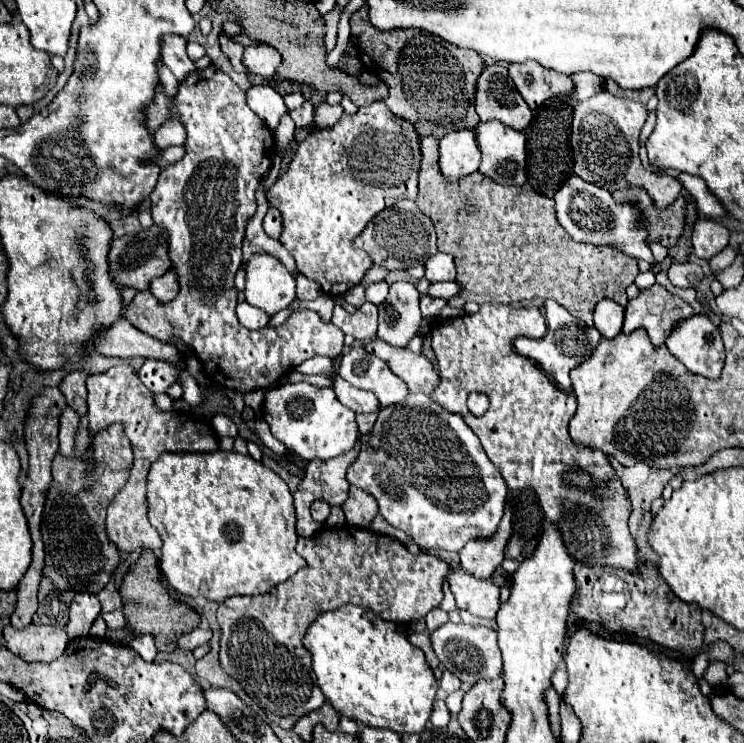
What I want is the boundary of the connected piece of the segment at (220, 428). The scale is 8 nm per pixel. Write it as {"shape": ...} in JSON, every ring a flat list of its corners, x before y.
{"shape":[[214,415,212,425,214,425,214,429,216,429,216,433,218,433,220,437,224,437,224,435,228,435,228,437,236,437,236,435,238,435,236,425,234,425,226,415]]}

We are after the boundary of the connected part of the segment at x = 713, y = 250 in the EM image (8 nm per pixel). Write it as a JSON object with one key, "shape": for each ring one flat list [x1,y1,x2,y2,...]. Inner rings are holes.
{"shape":[[700,217,694,225,692,245,700,259,710,259,728,245,728,229,716,221]]}

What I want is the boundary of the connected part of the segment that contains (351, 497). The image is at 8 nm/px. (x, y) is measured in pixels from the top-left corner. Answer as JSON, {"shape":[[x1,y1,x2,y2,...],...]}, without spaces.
{"shape":[[350,485,348,499,342,505,342,509,344,509,348,525,366,529,366,527,370,527,370,519,378,513,378,503,370,493,362,491,360,487]]}

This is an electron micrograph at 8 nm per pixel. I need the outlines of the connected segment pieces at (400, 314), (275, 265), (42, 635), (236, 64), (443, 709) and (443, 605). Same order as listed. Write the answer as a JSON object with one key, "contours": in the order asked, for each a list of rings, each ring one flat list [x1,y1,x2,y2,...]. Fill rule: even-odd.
{"contours":[[[392,283,388,297,380,305,378,339,396,347,406,347,406,343,418,333,422,321,418,301,420,293,414,283]],[[258,253,246,263,244,293,248,303,272,317,296,299,296,279,278,259]],[[30,623,26,629,14,629,12,625,6,625,2,637,6,641,6,647,28,663,56,661,70,641,62,627,36,623]],[[224,33,220,35,220,47,222,47,222,53,230,59,232,69,234,69,236,73,248,75,248,69,246,69,246,65,242,63,242,51,244,51,244,47,242,47,240,43,234,43,234,41,232,41,230,37,226,37]],[[440,697,440,699,434,703,434,713,432,713,430,723,432,723,434,727,446,727,446,725,450,723,450,719,452,719,452,713,450,713,450,709,446,707,446,701]],[[444,577,444,583,442,583,442,593,444,593,444,599,440,601,438,609,442,609,442,611,456,611,456,601,454,601,454,595,450,595,448,577]]]}

